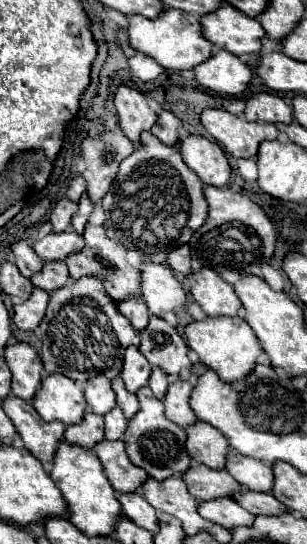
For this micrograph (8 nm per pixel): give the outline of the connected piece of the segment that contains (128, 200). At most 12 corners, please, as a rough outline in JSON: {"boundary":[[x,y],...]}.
{"boundary":[[152,133],[102,199],[148,261],[206,221],[204,183]]}

